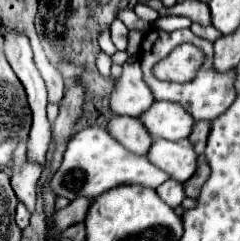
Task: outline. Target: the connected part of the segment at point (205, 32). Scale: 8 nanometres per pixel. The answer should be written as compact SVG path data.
M191 24L189 26L199 38L205 38L205 40L209 40L209 42L215 42L219 36L221 36L221 32L217 32L213 26L199 26L199 24Z

